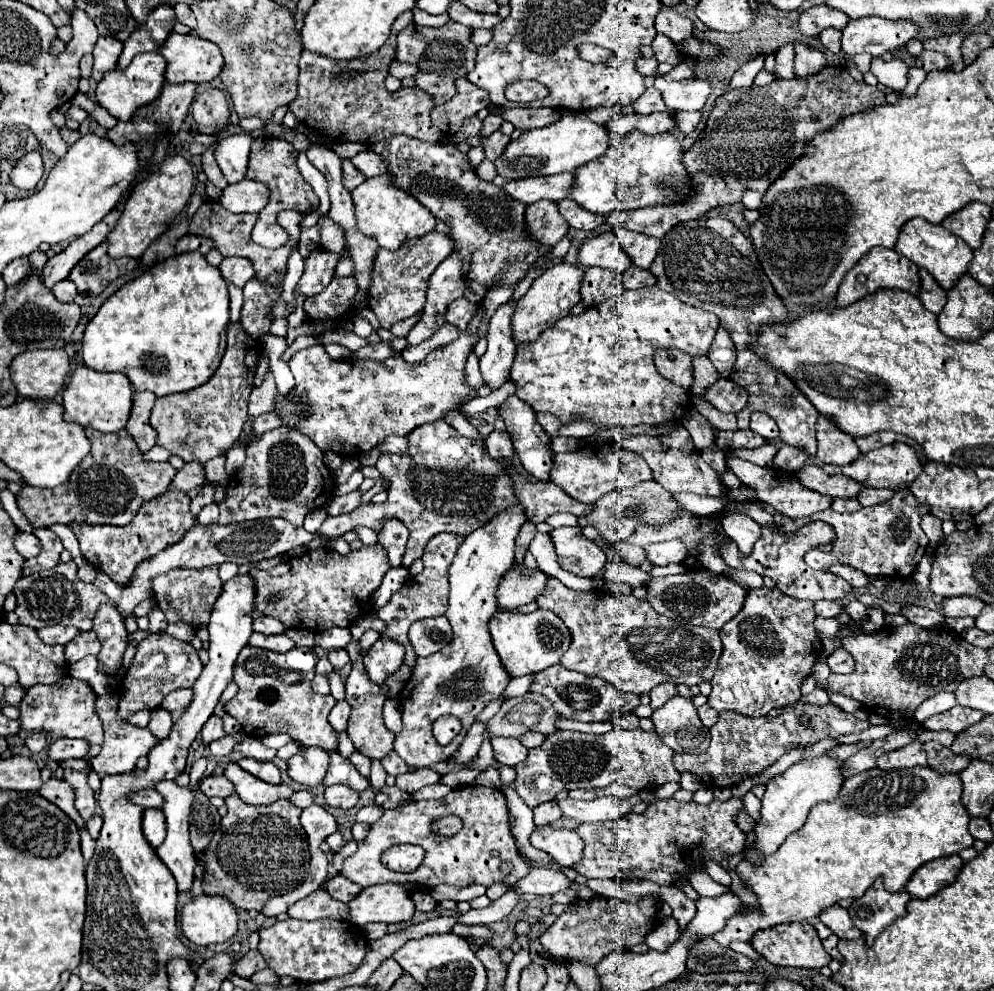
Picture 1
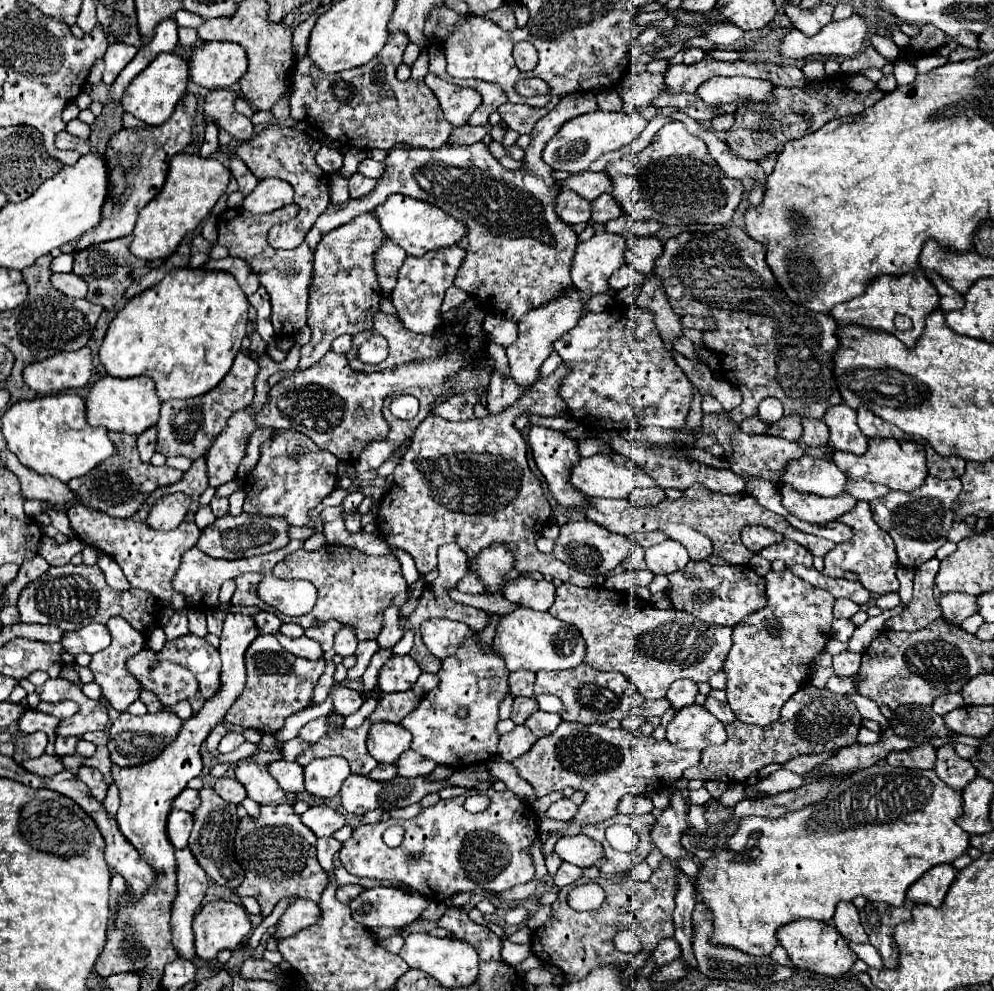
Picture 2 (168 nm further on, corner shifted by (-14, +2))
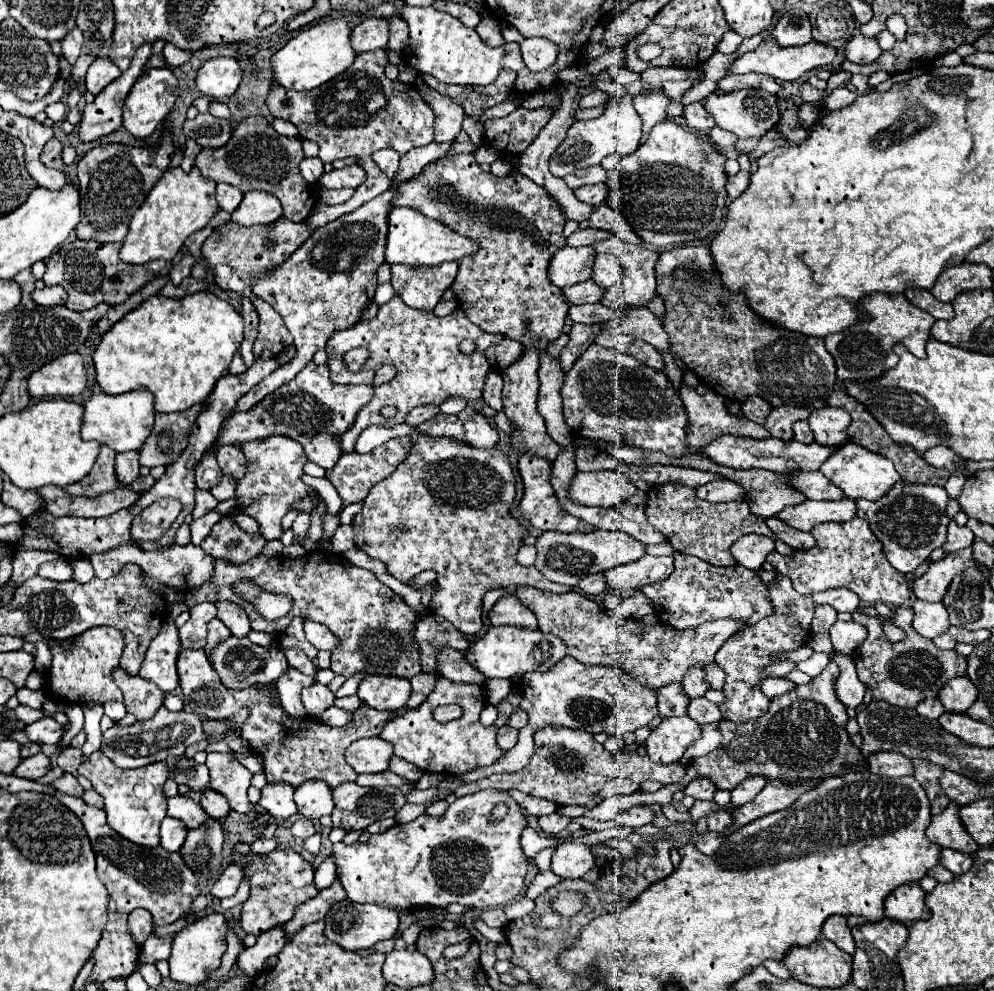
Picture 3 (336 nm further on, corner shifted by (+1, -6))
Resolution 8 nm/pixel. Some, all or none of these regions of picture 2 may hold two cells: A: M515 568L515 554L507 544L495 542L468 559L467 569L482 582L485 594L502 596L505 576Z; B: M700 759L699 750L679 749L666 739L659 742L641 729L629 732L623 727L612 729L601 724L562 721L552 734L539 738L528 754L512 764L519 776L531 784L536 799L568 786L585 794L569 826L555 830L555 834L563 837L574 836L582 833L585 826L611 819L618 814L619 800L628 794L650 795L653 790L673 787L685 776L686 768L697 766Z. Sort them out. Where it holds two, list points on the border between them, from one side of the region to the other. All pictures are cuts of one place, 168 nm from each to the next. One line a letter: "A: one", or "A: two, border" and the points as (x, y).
A: one
B: one

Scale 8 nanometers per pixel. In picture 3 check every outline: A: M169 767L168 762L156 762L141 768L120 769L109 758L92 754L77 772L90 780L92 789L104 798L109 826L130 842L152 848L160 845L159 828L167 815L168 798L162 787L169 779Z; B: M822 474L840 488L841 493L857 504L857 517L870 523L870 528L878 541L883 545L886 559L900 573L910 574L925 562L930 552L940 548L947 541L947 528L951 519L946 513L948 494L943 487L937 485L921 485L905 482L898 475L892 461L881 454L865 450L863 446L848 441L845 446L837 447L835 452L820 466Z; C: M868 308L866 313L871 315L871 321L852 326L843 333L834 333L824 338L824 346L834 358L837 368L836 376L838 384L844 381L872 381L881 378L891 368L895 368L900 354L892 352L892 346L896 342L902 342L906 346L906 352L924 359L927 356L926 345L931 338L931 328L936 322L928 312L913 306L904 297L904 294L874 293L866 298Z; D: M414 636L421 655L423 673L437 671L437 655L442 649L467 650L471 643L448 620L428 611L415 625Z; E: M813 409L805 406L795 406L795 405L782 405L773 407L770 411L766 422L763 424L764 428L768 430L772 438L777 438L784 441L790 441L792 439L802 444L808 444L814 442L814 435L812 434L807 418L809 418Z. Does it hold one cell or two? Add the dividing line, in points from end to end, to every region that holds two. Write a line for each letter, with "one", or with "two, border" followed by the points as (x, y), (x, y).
A: one
B: two, border (900, 479), (879, 497), (873, 499), (859, 497), (855, 500)
C: one
D: one
E: two, border (806, 420), (799, 419), (791, 427), (793, 438)

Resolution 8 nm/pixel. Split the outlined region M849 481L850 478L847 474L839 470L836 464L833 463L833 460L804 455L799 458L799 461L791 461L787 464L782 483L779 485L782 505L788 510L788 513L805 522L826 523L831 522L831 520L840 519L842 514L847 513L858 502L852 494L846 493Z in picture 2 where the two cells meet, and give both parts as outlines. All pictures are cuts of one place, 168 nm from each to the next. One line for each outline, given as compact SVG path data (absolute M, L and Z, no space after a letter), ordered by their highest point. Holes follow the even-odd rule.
M804 455L787 464L781 484L790 484L798 492L835 497L846 493L849 481L833 460Z
M780 484L782 505L796 518L812 523L826 523L840 519L842 514L851 510L858 502L850 493L838 494L835 497L818 496L798 492L790 484Z

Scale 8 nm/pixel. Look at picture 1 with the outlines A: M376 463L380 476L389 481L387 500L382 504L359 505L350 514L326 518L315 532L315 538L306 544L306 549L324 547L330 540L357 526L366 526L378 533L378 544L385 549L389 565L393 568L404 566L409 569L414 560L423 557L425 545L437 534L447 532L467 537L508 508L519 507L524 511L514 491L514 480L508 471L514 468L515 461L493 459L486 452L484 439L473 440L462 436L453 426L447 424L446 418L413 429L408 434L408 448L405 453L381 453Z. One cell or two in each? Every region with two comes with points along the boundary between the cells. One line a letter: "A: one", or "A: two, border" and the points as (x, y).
A: two, border (378, 532), (386, 518), (396, 518), (406, 528), (408, 536), (401, 565)

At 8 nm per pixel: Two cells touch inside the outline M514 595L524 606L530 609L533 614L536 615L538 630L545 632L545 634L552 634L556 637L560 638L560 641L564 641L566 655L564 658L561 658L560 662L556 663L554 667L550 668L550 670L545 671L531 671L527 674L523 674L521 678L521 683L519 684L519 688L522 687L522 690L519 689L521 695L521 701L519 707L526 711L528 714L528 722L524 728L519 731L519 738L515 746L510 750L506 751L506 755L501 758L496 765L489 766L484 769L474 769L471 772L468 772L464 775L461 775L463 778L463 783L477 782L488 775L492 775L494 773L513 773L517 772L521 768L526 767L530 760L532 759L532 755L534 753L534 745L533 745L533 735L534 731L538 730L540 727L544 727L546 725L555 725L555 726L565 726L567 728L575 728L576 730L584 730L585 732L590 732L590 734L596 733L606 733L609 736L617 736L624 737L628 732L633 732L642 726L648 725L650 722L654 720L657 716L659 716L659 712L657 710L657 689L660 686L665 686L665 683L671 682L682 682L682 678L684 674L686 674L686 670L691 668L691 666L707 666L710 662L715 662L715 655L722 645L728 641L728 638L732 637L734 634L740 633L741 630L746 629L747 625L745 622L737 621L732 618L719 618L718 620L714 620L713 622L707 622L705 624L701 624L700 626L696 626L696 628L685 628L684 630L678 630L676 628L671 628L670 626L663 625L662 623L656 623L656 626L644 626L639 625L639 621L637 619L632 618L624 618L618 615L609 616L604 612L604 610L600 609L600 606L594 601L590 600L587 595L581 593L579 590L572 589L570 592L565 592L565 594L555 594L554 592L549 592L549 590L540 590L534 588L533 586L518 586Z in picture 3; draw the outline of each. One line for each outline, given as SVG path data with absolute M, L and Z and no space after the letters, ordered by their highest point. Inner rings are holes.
M518 586L514 595L536 615L538 630L545 632L545 634L555 635L560 638L560 641L564 641L566 655L573 656L582 664L620 666L620 668L631 672L637 682L644 683L652 689L665 686L665 683L681 683L686 670L691 666L705 667L710 662L715 662L716 652L722 648L728 638L740 633L747 627L745 622L732 618L719 618L713 622L696 626L696 628L685 628L684 630L671 628L662 623L656 623L656 626L653 627L639 625L637 619L624 618L618 615L609 616L604 610L600 609L600 606L594 600L590 600L587 595L575 589L565 592L565 594L555 594L549 592L549 590L540 590L533 586Z
M564 655L560 662L556 663L550 670L531 671L523 674L519 688L521 701L519 707L528 714L528 722L519 731L519 738L515 746L506 751L506 755L501 758L496 765L484 769L474 769L464 775L463 783L477 782L488 775L494 773L513 773L526 767L534 753L533 735L534 731L546 725L565 726L584 730L590 734L606 733L609 736L624 737L628 732L633 732L642 726L648 725L659 716L657 710L657 689L652 689L644 683L637 682L631 672L620 668L620 666L595 666L592 664L582 664L570 655Z

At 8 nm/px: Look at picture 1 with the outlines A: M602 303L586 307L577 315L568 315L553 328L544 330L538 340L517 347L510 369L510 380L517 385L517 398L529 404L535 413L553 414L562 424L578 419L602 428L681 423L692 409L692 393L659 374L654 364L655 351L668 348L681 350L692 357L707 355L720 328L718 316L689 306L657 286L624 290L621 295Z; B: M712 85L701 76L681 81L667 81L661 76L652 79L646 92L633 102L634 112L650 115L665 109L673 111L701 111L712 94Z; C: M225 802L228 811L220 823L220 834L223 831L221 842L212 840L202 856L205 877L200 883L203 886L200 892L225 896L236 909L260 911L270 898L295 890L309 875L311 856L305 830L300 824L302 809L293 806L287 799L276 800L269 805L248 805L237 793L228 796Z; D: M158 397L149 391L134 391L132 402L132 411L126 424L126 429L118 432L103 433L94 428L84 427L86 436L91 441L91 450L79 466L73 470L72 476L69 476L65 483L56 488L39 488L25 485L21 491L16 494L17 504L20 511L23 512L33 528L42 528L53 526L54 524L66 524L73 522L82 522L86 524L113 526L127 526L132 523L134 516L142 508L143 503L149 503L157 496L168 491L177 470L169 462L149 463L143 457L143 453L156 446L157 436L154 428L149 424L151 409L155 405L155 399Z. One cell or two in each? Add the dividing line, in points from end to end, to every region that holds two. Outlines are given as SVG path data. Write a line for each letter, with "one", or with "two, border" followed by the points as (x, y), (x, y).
A: one
B: two, border (652, 82), (661, 93), (661, 98), (666, 108)
C: one
D: two, border (126, 429), (128, 435), (142, 453)

